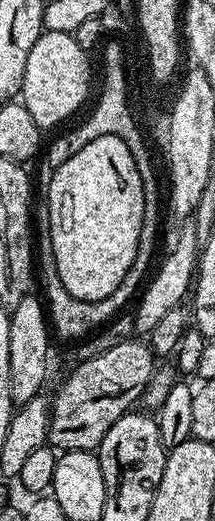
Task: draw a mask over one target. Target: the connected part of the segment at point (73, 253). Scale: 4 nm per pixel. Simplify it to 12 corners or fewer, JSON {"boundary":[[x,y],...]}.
{"boundary":[[101,135],[45,196],[69,295],[117,291],[145,215],[133,151]]}

